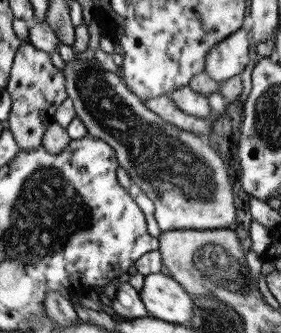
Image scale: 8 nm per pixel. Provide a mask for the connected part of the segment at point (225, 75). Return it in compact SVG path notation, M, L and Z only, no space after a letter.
M240 28L216 42L212 50L208 50L204 58L203 71L212 80L221 83L233 76L240 76L244 67L247 66L248 48L251 42L247 39L247 31Z

